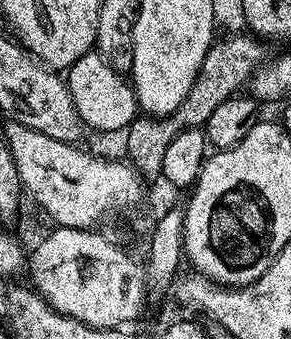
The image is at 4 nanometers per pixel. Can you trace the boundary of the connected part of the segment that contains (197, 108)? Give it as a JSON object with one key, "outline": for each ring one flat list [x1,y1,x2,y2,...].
{"outline":[[235,32,231,38,220,37,210,48,205,56,205,64,201,64,201,72,197,72,197,80,193,80,193,88,189,88,189,96,169,112,164,118,152,118,150,116,136,117,135,121,127,127,127,154,130,165,139,171,144,179,158,179,163,172,165,164,165,151,169,144,177,137,177,132,194,130,206,127,209,116,213,116,214,110,225,100,236,97,239,90,248,85,251,75,268,61,268,47,260,39,247,32]]}

